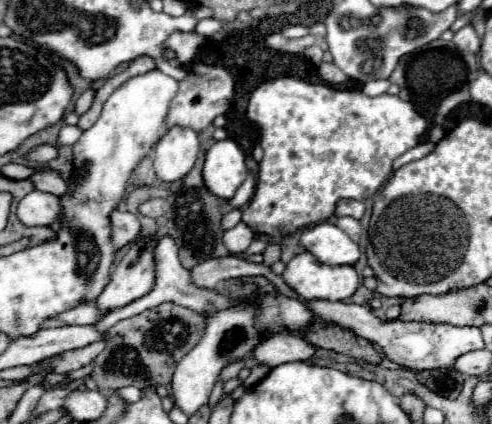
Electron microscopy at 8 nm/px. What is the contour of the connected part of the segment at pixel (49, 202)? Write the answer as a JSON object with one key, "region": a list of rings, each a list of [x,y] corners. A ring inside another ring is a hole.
{"region":[[[33,190],[17,206],[17,218],[27,226],[49,226],[59,218],[59,198]]]}

